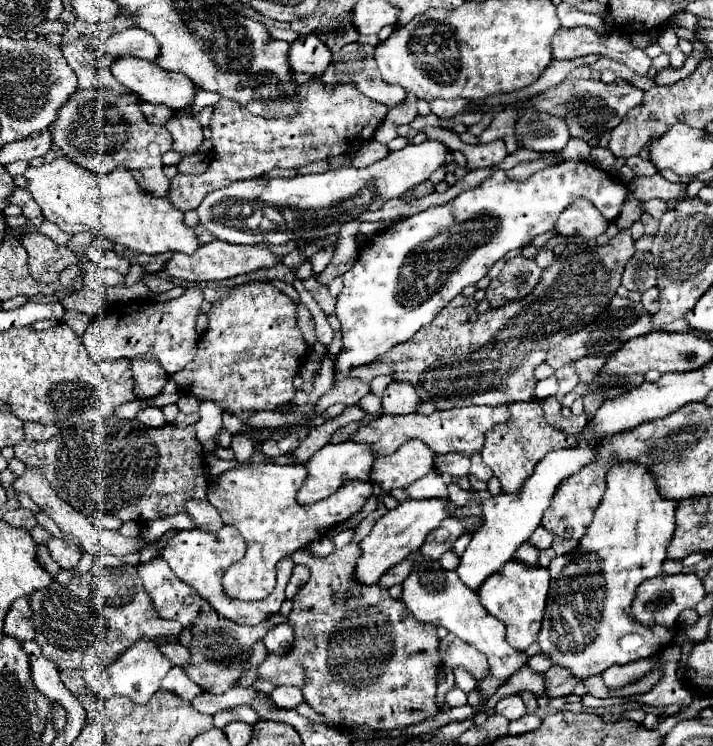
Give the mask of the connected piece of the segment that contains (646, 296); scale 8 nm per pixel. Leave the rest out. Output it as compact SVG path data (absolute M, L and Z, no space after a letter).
M652 288L648 292L642 294L642 306L648 314L656 314L656 310L660 310L660 302L658 302L658 292Z

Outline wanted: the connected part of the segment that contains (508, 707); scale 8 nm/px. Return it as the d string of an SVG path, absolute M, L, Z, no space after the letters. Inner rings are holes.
M516 694L516 696L506 696L502 698L498 704L496 704L496 712L502 714L504 718L508 720L516 720L520 716L526 714L526 706L522 702L522 698Z

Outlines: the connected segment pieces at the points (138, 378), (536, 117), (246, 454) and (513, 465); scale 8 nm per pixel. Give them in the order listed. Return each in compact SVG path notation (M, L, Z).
M132 362L134 394L136 400L150 400L162 392L168 382L168 374L156 366L156 362Z
M522 114L516 122L516 132L526 148L538 152L560 152L570 140L564 120L550 114Z
M236 436L236 438L232 438L230 448L232 448L232 452L234 452L234 456L236 456L238 462L246 462L246 460L252 456L252 452L254 452L254 444L252 444L252 440L246 438L246 436Z
M516 402L510 404L510 422L498 424L486 434L486 442L482 448L484 462L492 468L494 476L500 480L502 488L506 492L520 492L522 484L528 480L528 476L534 472L536 464L552 450L558 448L572 448L576 446L576 436L566 436L564 432L558 432L544 420L544 412L534 402Z

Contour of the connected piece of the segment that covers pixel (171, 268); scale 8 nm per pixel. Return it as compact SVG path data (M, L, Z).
M210 242L200 246L196 254L174 254L172 260L166 264L166 274L174 278L182 278L186 282L208 282L208 280L224 280L238 274L248 274L260 268L272 268L276 266L286 254L290 254L294 248L298 248L298 242L288 242L280 246L272 244L260 244L260 246L242 246L242 244L228 244L228 242Z

